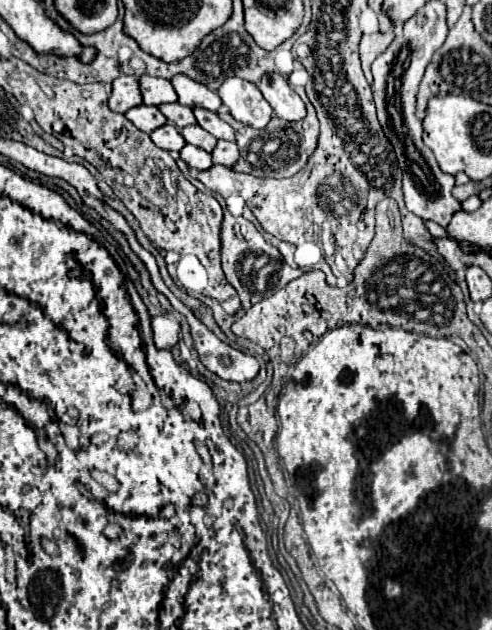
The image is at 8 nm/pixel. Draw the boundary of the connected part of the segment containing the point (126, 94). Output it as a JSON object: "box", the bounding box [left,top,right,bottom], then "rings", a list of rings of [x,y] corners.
{"box":[109,75,143,113],"rings":[[[119,75],[113,81],[113,91],[109,97],[109,107],[115,113],[127,113],[131,107],[137,107],[143,103],[141,91],[139,91],[139,79],[133,75]]]}

